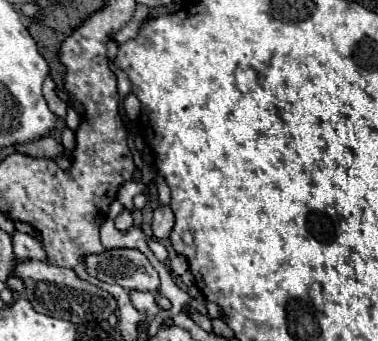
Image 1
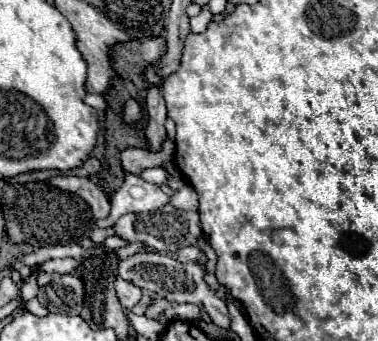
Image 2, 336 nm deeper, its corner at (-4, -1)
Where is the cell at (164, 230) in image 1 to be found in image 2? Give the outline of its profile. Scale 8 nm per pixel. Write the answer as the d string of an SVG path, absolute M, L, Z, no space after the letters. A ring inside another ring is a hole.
M184 186L178 192L172 192L170 196L170 204L178 210L198 210L198 196L192 190L192 186Z

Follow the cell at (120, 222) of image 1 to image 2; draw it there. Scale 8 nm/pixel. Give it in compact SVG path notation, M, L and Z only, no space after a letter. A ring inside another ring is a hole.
M124 174L124 184L112 196L112 212L106 219L99 219L96 228L106 228L114 224L116 218L134 212L154 212L168 202L166 192L134 174Z

